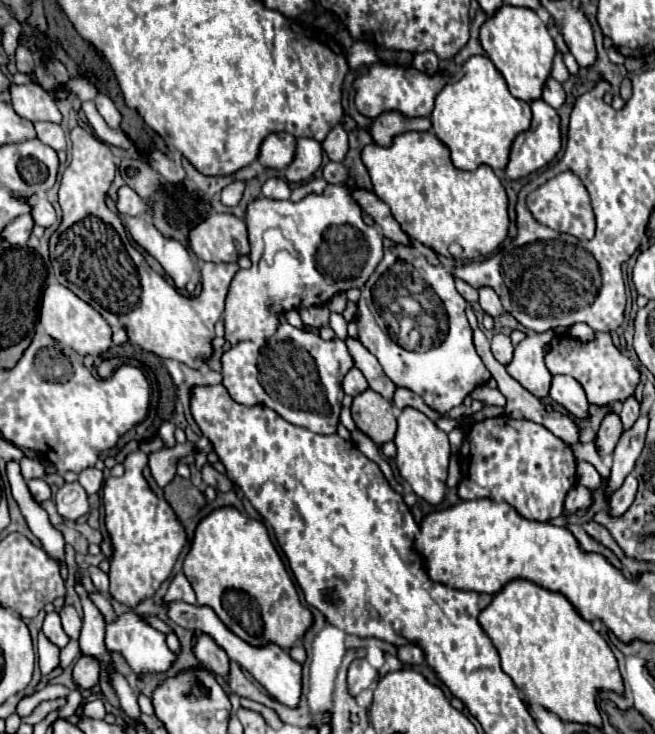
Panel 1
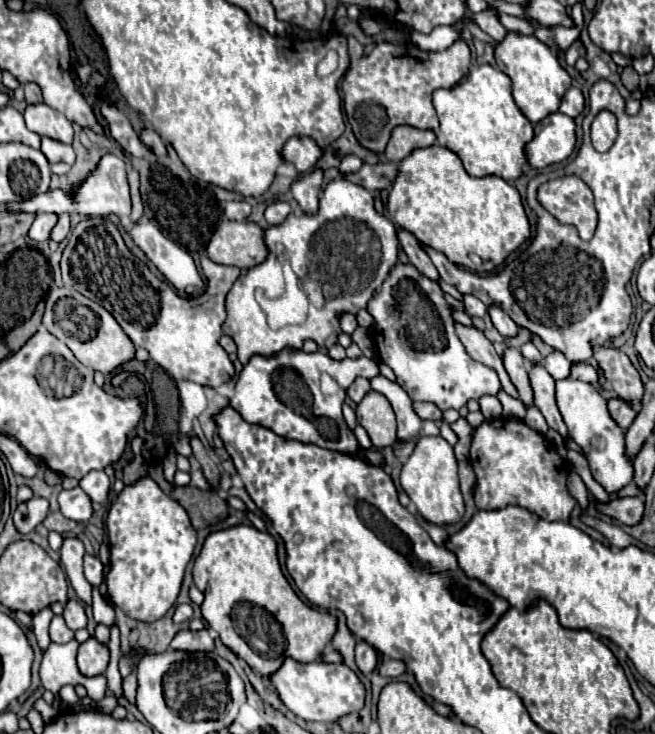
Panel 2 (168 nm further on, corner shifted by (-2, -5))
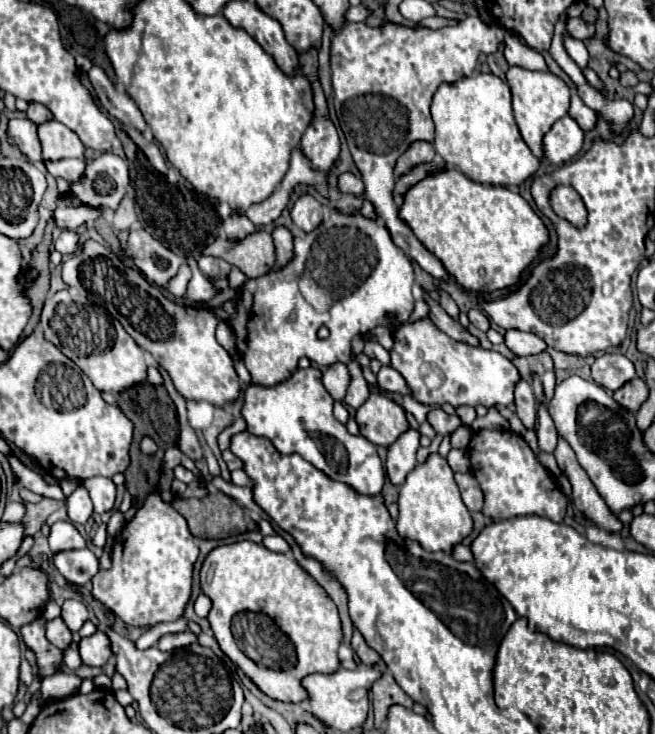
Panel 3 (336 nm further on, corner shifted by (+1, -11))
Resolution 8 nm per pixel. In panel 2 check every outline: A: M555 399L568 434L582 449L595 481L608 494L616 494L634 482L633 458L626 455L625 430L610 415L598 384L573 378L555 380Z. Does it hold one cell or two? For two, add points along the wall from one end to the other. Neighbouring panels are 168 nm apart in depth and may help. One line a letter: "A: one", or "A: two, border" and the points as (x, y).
A: one

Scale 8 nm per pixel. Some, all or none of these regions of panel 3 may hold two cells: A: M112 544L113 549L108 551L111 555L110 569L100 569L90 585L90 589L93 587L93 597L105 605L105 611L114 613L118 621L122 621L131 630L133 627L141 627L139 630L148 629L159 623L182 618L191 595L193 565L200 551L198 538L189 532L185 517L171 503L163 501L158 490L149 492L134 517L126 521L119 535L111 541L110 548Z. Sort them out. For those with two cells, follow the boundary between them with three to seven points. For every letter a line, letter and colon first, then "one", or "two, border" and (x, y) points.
A: one

